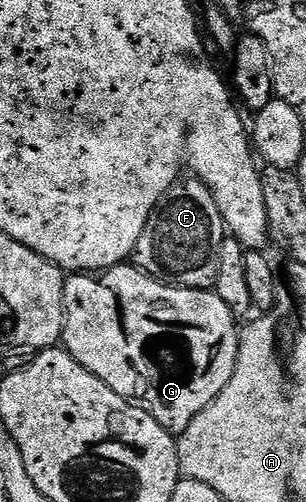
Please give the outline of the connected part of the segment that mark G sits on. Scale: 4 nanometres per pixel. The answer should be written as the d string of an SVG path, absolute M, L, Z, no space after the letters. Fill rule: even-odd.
M130 262L117 264L116 267L108 268L101 274L74 274L67 279L64 286L66 321L61 343L64 345L65 351L69 352L72 358L76 358L76 362L80 362L80 366L84 366L92 374L96 374L96 378L100 378L100 382L104 382L109 388L116 390L116 394L120 394L120 398L145 408L152 414L152 418L156 418L156 422L160 422L160 426L164 426L164 430L168 430L171 434L180 434L184 430L188 430L188 426L192 426L192 418L196 418L196 414L203 412L222 393L224 386L228 386L228 382L232 378L232 370L236 370L240 324L234 321L235 309L231 307L228 300L217 294L222 295L217 291L205 288L175 288L173 284L163 284L162 281L157 280L154 276L149 276L148 273Z

